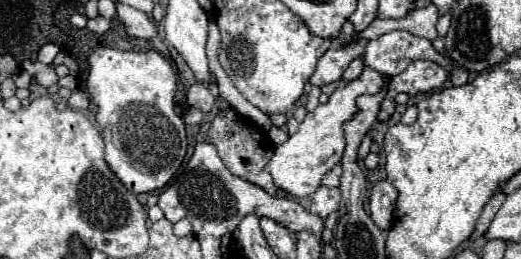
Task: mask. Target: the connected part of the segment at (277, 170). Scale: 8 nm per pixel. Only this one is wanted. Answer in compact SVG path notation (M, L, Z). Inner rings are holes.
M366 67L356 81L350 81L346 87L336 89L326 105L318 105L314 111L306 113L306 119L300 123L300 129L290 135L288 141L276 147L272 159L266 165L266 171L272 175L274 185L278 189L282 189L286 195L302 199L312 195L320 187L324 173L338 165L342 159L342 149L346 145L342 123L358 111L354 105L356 97L362 93L374 93L374 89L378 89L378 81L382 81L382 75Z

